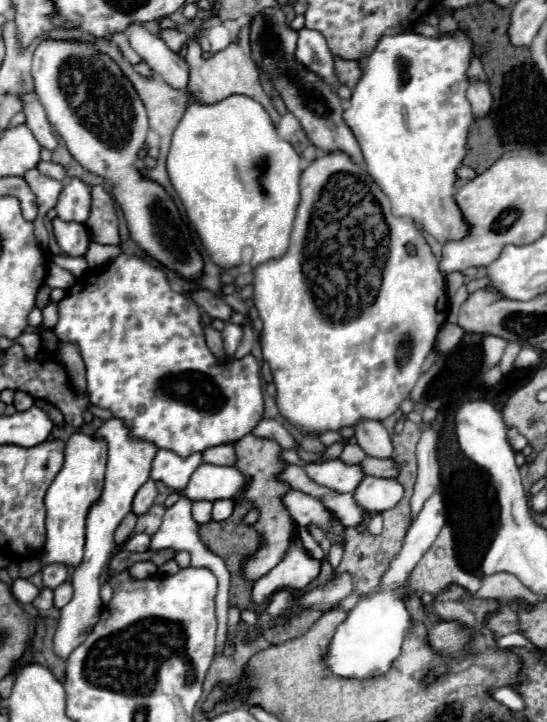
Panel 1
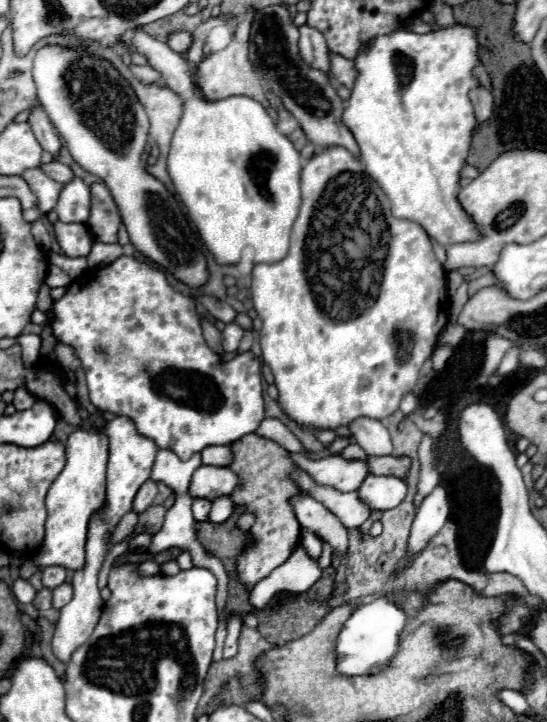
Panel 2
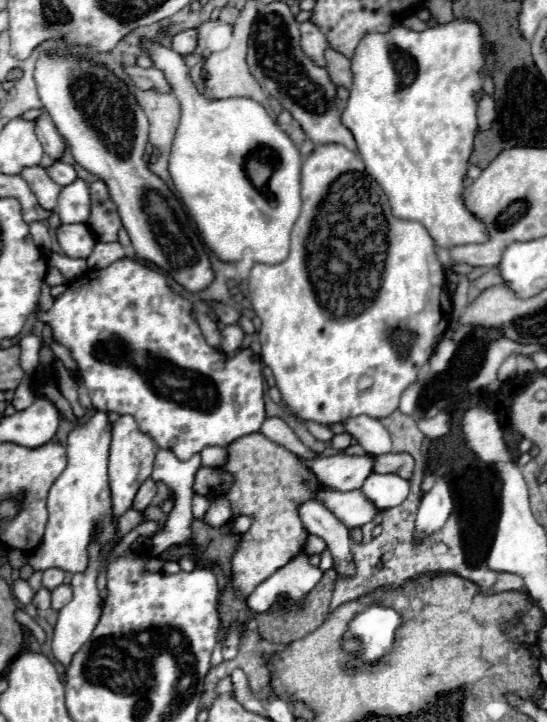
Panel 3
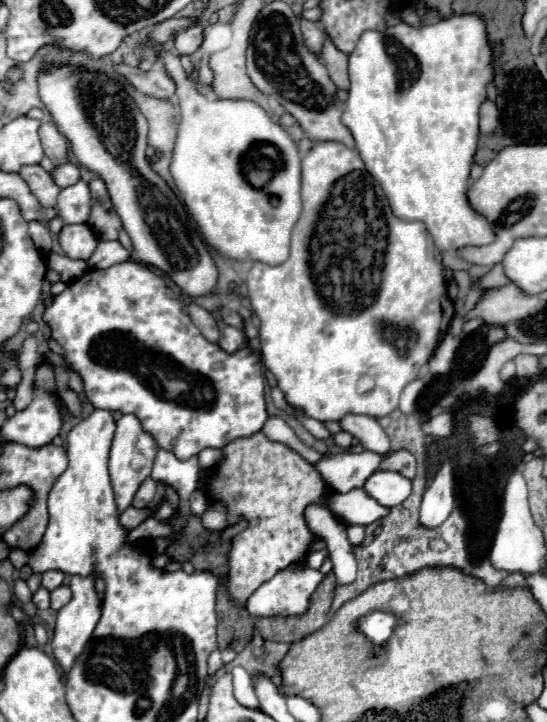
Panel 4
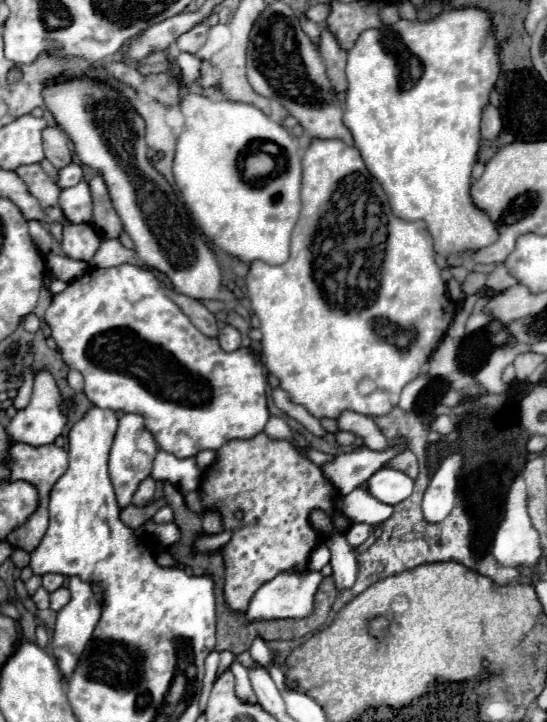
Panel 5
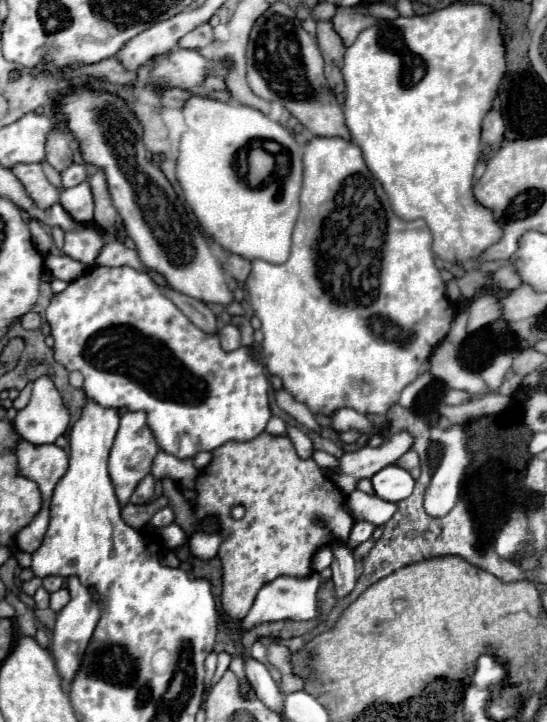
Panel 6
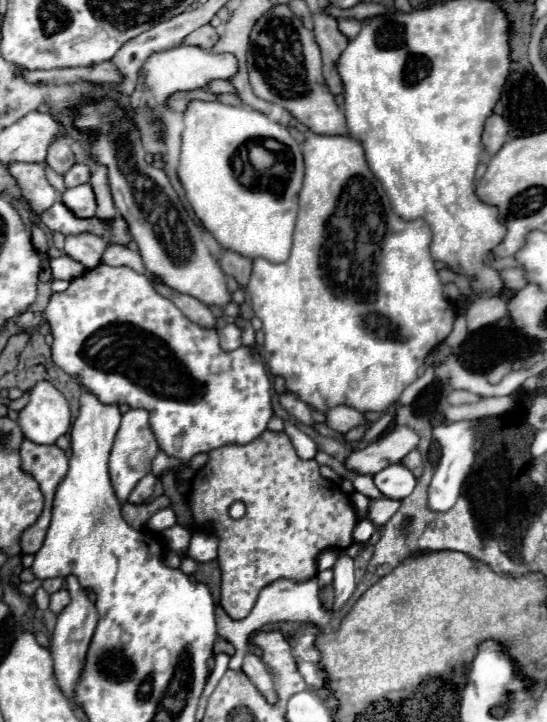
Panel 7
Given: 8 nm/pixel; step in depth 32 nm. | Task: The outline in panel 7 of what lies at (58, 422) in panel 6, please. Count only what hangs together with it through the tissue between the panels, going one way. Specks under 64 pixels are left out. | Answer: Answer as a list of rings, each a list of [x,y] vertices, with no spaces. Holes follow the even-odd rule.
[[[44,380],[30,392],[30,402],[20,412],[18,424],[28,440],[36,444],[54,444],[70,428],[68,400]]]

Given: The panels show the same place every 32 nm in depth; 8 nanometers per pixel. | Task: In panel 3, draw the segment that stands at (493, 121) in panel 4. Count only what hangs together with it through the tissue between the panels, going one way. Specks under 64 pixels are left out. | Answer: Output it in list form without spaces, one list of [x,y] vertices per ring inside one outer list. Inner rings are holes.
[[[482,94],[478,100],[478,124],[480,130],[490,130],[496,122],[496,106],[488,94]]]

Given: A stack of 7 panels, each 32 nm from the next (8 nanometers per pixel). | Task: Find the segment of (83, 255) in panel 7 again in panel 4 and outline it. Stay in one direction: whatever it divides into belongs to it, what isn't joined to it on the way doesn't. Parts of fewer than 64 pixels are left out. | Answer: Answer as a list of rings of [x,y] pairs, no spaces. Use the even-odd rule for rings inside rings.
[[[68,224],[60,232],[60,246],[66,256],[88,260],[98,246],[98,236],[88,224]]]

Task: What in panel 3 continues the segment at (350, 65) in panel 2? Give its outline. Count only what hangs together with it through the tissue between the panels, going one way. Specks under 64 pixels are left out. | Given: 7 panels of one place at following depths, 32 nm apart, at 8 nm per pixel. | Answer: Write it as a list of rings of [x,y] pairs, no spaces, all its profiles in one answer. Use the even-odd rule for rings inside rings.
[[[328,46],[328,48],[326,48],[324,56],[326,56],[326,70],[328,70],[328,74],[330,74],[332,82],[334,82],[336,86],[350,88],[350,86],[352,86],[350,60],[348,60],[344,54],[336,52],[332,46]]]

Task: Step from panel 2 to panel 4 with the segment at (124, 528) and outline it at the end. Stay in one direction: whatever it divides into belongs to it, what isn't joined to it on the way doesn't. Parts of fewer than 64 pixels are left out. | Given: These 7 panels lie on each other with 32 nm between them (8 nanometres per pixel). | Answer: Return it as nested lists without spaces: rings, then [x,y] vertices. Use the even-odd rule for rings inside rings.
[[[130,506],[130,508],[126,508],[126,510],[120,514],[120,524],[124,524],[124,528],[128,528],[128,530],[134,530],[134,528],[138,528],[146,518],[150,518],[156,508],[158,508],[158,506],[148,506],[148,508],[134,508],[134,506]]]

